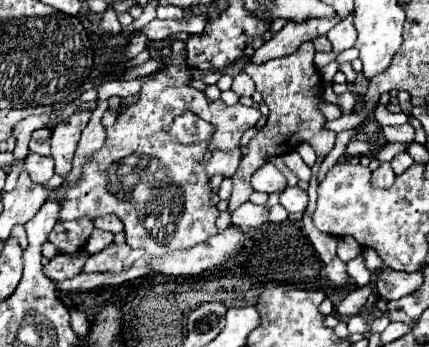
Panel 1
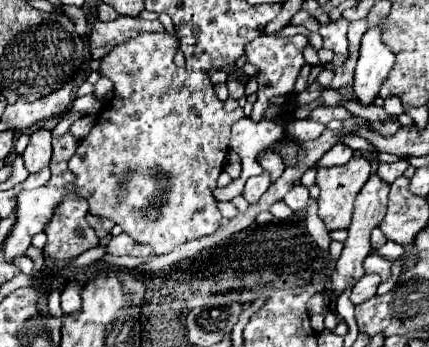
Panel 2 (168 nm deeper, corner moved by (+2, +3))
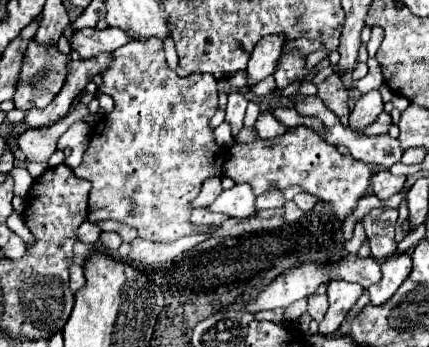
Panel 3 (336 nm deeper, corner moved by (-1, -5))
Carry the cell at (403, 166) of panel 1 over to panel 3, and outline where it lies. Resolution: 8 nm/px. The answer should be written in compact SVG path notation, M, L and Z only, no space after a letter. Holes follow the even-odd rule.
M378 170L372 176L372 192L380 198L380 200L388 200L390 196L394 196L396 192L402 190L404 186L404 176L392 176L388 170Z

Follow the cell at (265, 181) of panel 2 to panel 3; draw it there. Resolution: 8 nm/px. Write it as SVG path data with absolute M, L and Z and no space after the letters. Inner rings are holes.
M236 184L230 190L224 190L206 210L210 212L220 212L226 216L236 216L236 218L248 218L254 216L254 192L250 192L248 184Z

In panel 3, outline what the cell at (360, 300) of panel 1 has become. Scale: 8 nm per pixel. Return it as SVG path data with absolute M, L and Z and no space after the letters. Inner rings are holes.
M408 252L394 254L388 260L382 262L382 280L368 288L370 302L372 304L384 304L388 298L394 296L394 292L400 288L400 284L408 278L412 270L412 258Z

